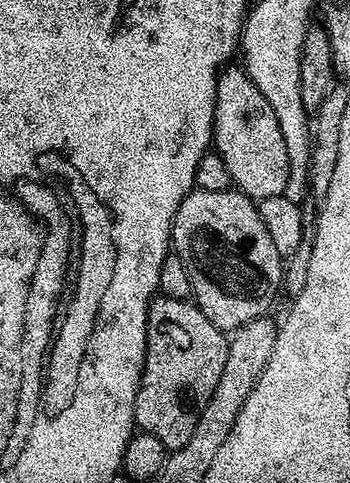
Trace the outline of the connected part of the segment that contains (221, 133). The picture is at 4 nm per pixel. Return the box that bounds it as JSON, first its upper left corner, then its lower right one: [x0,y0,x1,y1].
[212,64,290,200]

